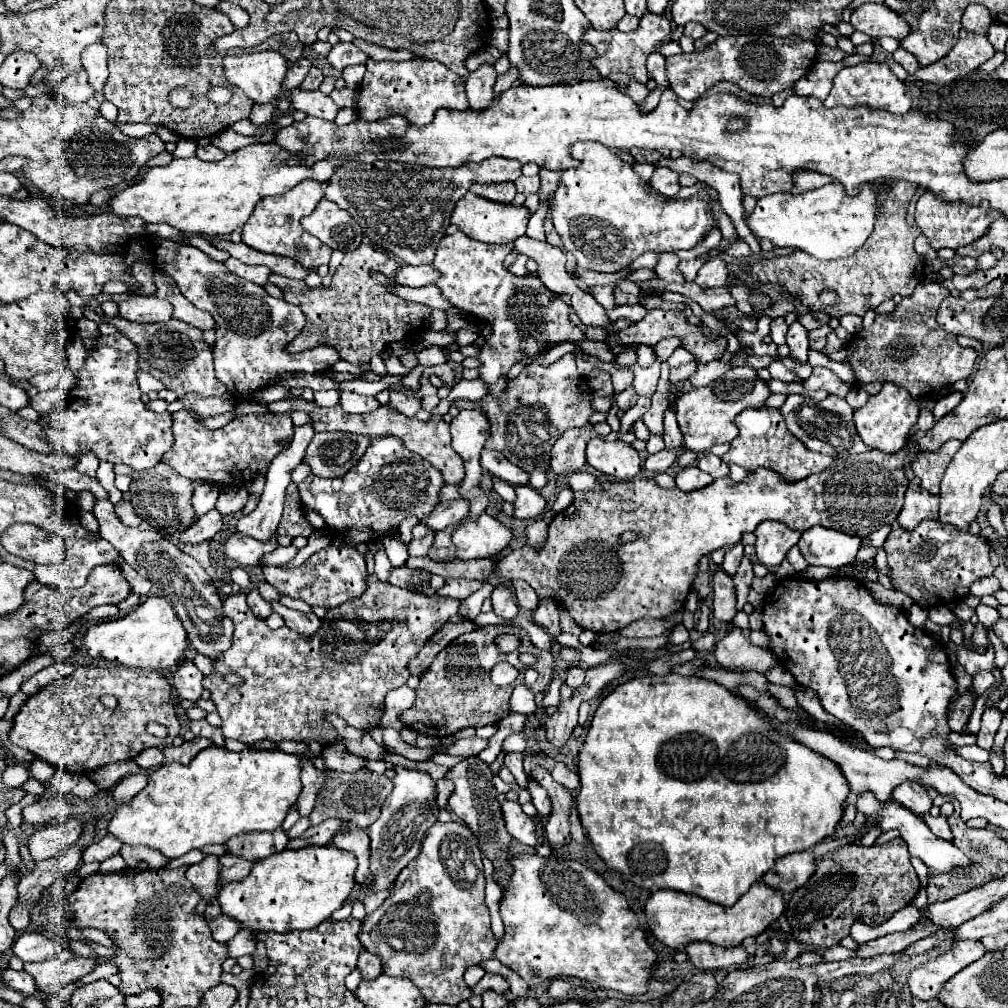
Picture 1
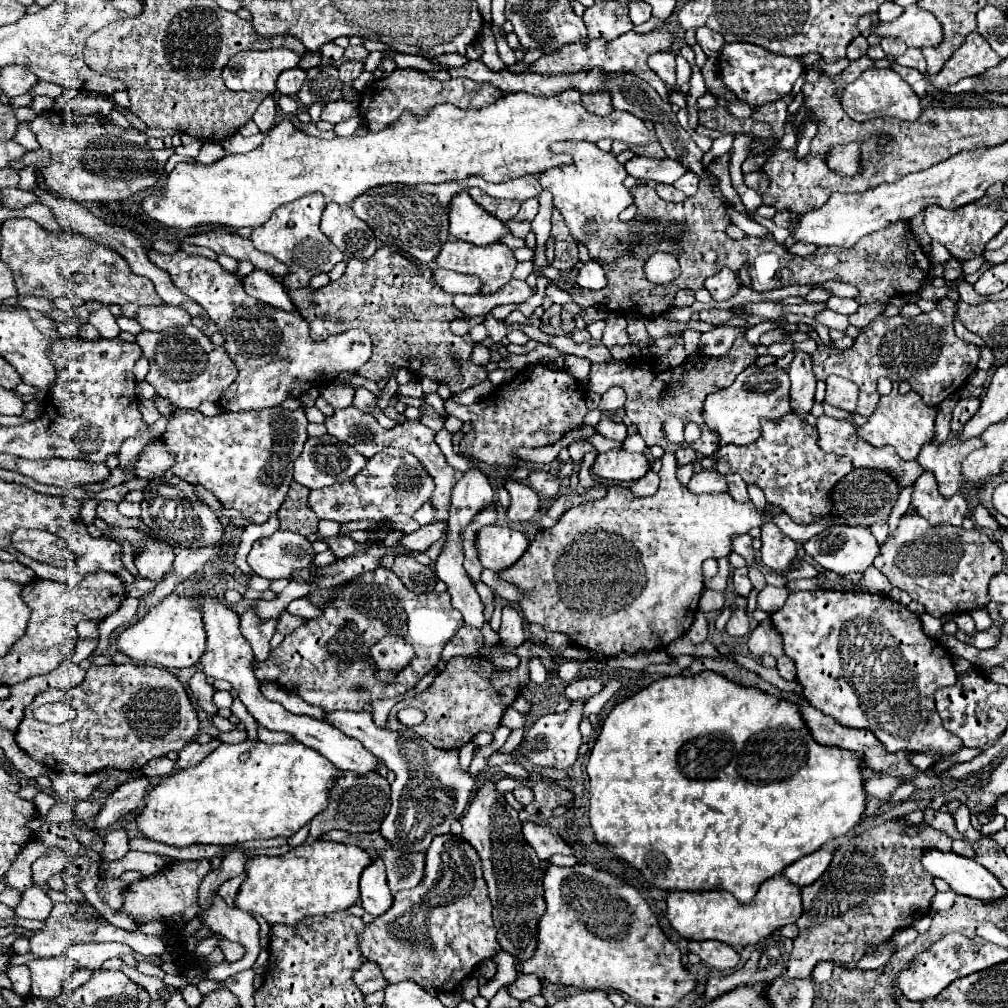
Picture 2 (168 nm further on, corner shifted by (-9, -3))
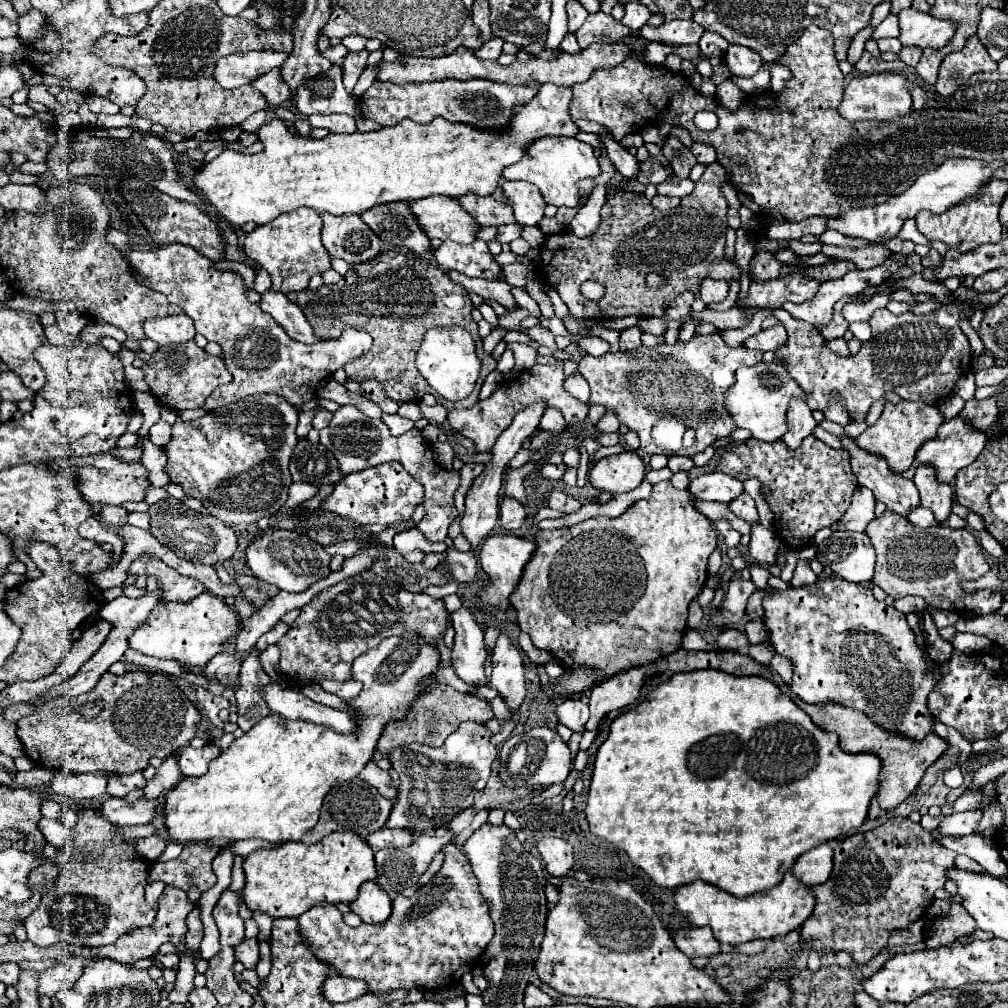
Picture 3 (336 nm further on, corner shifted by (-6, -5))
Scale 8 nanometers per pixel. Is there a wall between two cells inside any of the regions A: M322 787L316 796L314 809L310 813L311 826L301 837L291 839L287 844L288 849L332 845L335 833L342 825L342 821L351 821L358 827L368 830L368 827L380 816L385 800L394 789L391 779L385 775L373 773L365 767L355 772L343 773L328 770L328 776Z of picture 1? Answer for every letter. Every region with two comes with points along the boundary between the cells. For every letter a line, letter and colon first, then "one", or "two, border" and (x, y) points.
A: two, border (341, 822), (336, 817), (330, 817), (311, 826)

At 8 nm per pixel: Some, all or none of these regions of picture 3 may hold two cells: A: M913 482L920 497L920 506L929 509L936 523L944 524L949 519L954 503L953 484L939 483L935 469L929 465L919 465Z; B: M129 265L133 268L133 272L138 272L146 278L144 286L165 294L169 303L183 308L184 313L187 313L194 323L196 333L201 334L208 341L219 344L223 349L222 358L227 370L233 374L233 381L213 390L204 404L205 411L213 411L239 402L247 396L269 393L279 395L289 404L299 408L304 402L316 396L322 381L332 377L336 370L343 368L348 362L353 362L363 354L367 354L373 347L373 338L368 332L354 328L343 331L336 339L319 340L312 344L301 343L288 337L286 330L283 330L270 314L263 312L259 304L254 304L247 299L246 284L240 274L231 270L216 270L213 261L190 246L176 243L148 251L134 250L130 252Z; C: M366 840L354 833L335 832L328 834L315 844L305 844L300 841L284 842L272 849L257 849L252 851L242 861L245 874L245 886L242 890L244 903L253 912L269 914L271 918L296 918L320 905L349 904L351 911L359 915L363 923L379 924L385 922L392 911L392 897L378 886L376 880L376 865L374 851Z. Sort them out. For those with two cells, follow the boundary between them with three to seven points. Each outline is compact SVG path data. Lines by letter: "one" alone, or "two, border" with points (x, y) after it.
A: one
B: one
C: two, border (373, 881), (365, 881), (358, 888), (355, 898), (348, 903)

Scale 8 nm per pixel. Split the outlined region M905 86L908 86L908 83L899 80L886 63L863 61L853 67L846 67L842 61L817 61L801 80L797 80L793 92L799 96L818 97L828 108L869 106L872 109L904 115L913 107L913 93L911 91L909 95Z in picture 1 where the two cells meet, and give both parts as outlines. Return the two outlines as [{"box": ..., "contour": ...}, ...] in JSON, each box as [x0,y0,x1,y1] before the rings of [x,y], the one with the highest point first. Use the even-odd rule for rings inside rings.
[{"box":[793,61,846,101],"contour":[[[817,61],[806,75],[797,80],[793,92],[799,96],[818,97],[823,101],[833,86],[835,75],[846,67],[842,61],[838,63]]]},{"box":[823,61,913,115],"contour":[[[863,61],[853,67],[843,67],[835,75],[832,89],[823,103],[828,108],[869,106],[872,109],[883,109],[889,113],[904,115],[913,107],[913,93],[911,91],[909,95],[905,86],[908,86],[908,83],[899,80],[886,63]]]}]

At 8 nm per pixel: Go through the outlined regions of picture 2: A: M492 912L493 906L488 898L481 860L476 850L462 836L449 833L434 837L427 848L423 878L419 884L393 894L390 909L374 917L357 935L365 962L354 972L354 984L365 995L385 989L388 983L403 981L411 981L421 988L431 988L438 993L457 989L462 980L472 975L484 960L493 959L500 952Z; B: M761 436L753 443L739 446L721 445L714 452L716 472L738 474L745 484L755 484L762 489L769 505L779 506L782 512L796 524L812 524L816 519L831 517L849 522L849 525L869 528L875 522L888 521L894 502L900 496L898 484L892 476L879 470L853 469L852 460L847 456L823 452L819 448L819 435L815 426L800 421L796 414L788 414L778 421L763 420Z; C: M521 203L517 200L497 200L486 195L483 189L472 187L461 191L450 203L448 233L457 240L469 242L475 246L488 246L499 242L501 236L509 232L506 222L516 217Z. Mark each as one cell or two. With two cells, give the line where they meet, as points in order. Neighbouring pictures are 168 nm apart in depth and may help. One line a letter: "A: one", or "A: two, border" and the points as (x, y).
A: two, border (365, 961), (375, 963), (388, 982)
B: two, border (852, 468), (833, 487), (833, 491), (830, 494), (830, 502), (833, 508), (831, 516)
C: two, border (467, 191), (485, 211), (505, 224)

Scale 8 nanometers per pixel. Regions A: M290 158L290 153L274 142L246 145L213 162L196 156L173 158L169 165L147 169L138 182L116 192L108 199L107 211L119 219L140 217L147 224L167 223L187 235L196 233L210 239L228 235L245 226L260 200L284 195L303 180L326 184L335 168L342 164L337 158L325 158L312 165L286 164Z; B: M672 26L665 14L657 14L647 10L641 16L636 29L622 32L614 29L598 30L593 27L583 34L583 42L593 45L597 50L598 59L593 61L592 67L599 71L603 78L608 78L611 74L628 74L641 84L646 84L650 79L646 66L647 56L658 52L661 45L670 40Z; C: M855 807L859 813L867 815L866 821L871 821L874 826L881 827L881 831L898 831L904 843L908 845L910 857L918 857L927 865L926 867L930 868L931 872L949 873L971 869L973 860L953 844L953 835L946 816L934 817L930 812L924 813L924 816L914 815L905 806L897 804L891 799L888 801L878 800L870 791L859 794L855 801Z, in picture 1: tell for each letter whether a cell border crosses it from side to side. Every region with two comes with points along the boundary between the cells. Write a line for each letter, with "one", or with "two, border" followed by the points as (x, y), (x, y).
A: one
B: one
C: two, border (922, 816), (924, 822), (938, 836), (952, 840)

